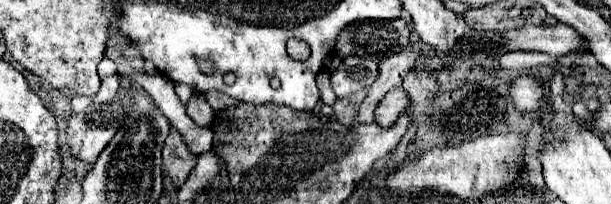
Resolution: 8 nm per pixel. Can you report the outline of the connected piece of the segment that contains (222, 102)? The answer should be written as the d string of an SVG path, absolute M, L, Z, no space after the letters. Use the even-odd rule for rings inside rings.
M218 91L206 93L206 101L210 103L210 107L212 107L214 111L224 111L224 109L230 109L230 107L238 107L238 105L240 105L240 101L228 97L228 95L222 93L222 91L220 91L220 93L218 93Z

